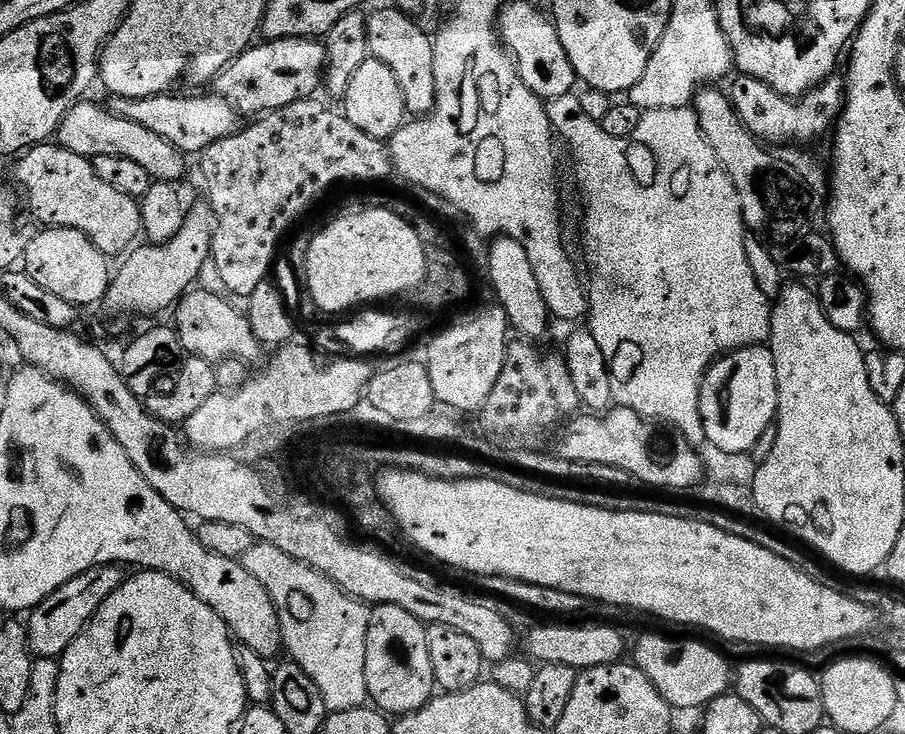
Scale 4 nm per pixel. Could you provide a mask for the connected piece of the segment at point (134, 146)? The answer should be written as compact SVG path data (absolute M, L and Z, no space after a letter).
M81 102L75 104L60 124L58 143L61 148L70 150L79 156L113 156L126 158L146 169L153 181L179 182L184 176L185 153L178 151L166 138L146 130L146 126L138 126L138 122L130 122L130 118L118 118L107 107L100 104Z

